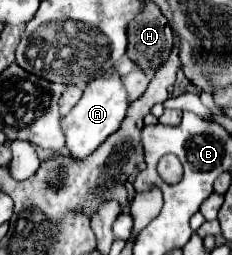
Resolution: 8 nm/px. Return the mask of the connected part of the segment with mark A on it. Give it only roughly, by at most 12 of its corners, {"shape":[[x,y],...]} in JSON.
{"shape":[[119,76],[87,84],[61,120],[73,160],[85,160],[123,122]]}

